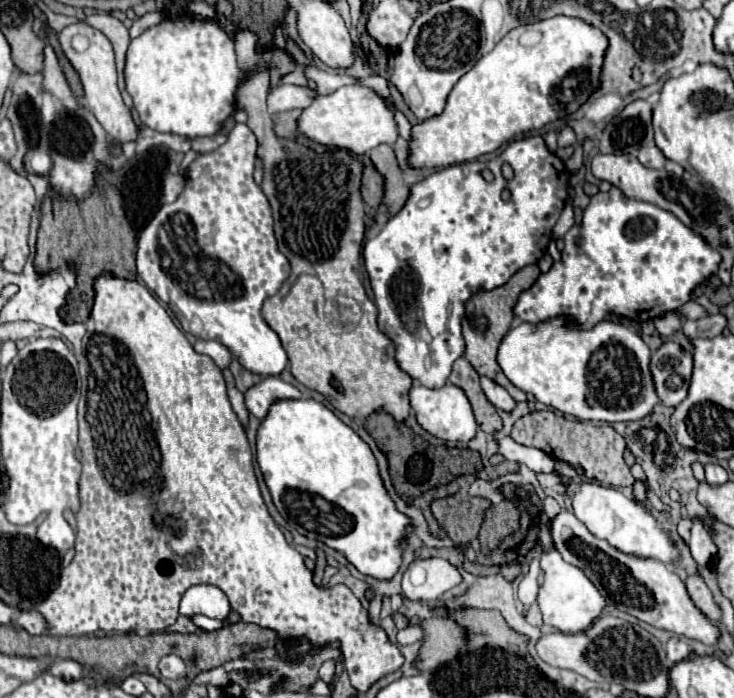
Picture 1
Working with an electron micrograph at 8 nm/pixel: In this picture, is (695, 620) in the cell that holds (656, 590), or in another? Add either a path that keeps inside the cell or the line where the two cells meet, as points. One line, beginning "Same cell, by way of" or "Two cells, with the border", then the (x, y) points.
Same cell, by way of (680, 608)

